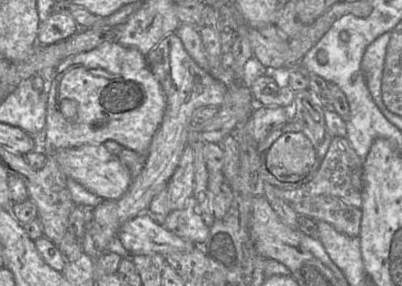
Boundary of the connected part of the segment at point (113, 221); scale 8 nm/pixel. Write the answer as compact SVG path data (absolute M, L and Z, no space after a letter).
M172 33L163 38L147 55L145 55L145 59L152 74L157 78L164 90L166 95L166 109L162 122L145 153L137 153L133 150L123 148L117 155L130 171L133 178L128 190L120 198L106 199L89 211L90 221L92 221L91 234L100 253L109 251L109 244L117 238L121 226L136 216L145 214L152 200L167 186L179 164L181 155L189 145L189 133L193 124L192 115L194 111L207 105L220 106L231 85L230 83L225 83L214 78L207 71L202 69L186 51L181 39L176 33Z

